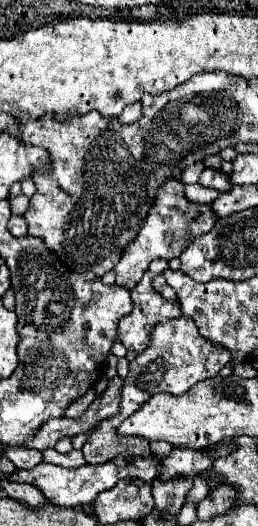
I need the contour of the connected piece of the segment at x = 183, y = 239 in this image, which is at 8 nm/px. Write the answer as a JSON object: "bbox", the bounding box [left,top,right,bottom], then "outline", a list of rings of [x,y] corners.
{"bbox":[114,180,216,288],"outline":[[[168,180],[168,184],[160,184],[158,192],[156,192],[156,200],[152,204],[152,208],[148,210],[148,216],[140,228],[140,232],[136,234],[136,238],[132,240],[132,244],[128,244],[128,248],[124,248],[120,262],[114,268],[116,274],[116,284],[124,286],[124,288],[134,288],[140,278],[144,276],[144,272],[148,270],[148,264],[156,258],[178,258],[182,254],[182,250],[190,244],[190,240],[194,240],[198,234],[208,232],[216,222],[216,216],[212,214],[208,204],[194,204],[190,200],[186,200],[184,196],[184,184],[180,180]]]}

